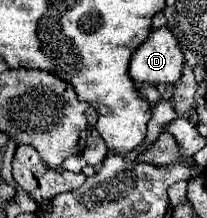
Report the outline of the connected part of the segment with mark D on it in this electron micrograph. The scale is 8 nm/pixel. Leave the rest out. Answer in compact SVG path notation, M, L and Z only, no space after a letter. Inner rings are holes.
M150 28L148 38L132 54L130 76L136 82L172 84L180 78L184 64L178 40L168 28Z

